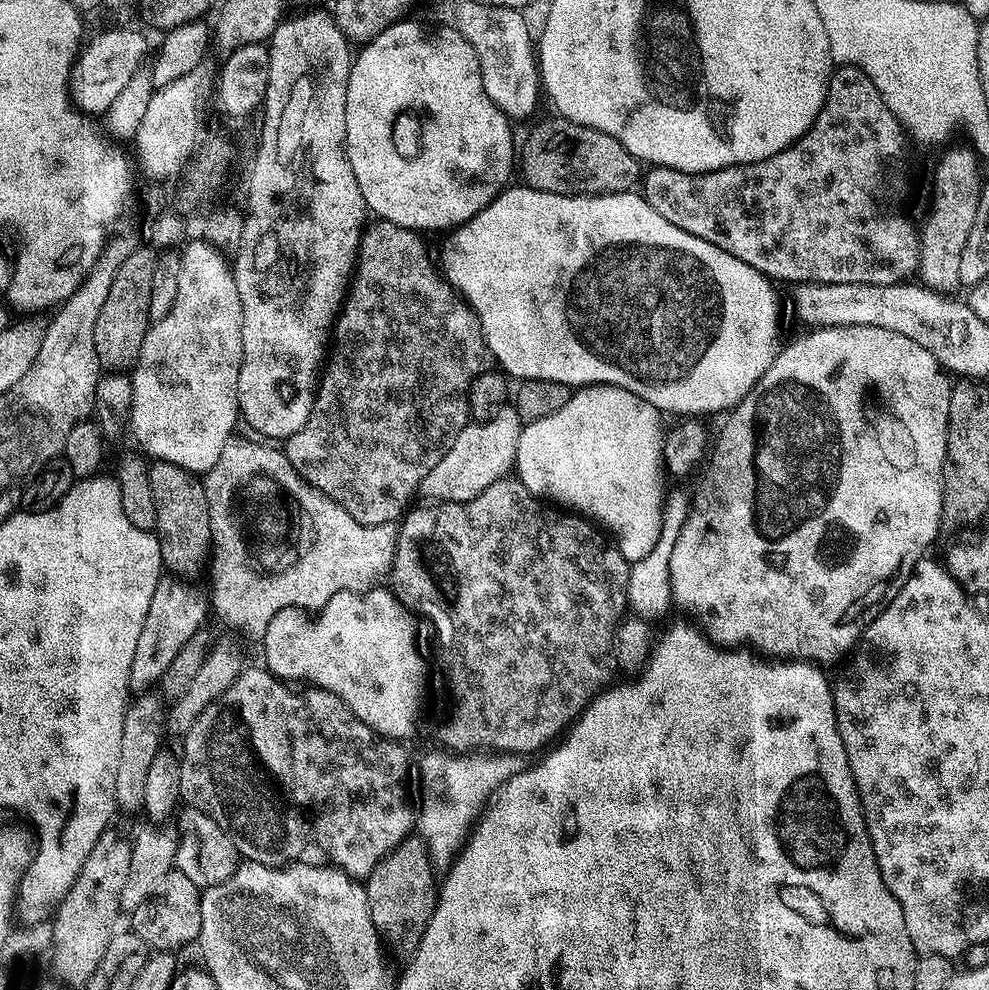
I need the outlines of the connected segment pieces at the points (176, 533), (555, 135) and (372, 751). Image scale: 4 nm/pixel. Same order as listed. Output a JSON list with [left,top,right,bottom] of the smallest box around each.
[[148,460,214,578],[518,118,642,196],[178,667,418,878]]

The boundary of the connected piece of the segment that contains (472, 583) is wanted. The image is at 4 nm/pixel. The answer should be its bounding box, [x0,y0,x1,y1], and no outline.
[390,478,628,754]

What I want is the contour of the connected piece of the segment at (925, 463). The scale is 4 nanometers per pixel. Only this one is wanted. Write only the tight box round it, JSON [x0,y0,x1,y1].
[670,326,953,662]

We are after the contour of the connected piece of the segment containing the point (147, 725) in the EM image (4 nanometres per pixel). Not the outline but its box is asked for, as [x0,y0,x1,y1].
[116,690,166,813]

